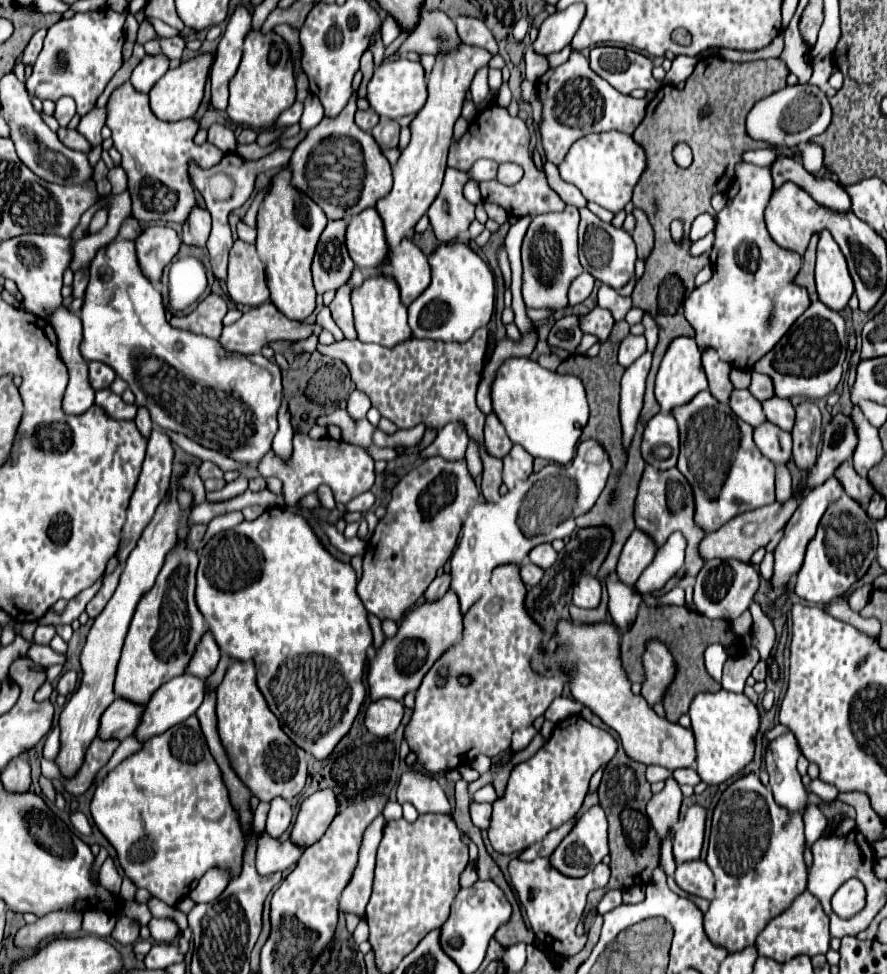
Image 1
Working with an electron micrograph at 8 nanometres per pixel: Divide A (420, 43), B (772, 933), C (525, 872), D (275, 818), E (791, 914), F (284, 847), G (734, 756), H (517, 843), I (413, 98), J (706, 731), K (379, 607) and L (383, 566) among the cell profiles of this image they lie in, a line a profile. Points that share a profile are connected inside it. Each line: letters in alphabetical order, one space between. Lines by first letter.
A
B E
C
D
F
G J
H
I
K L

